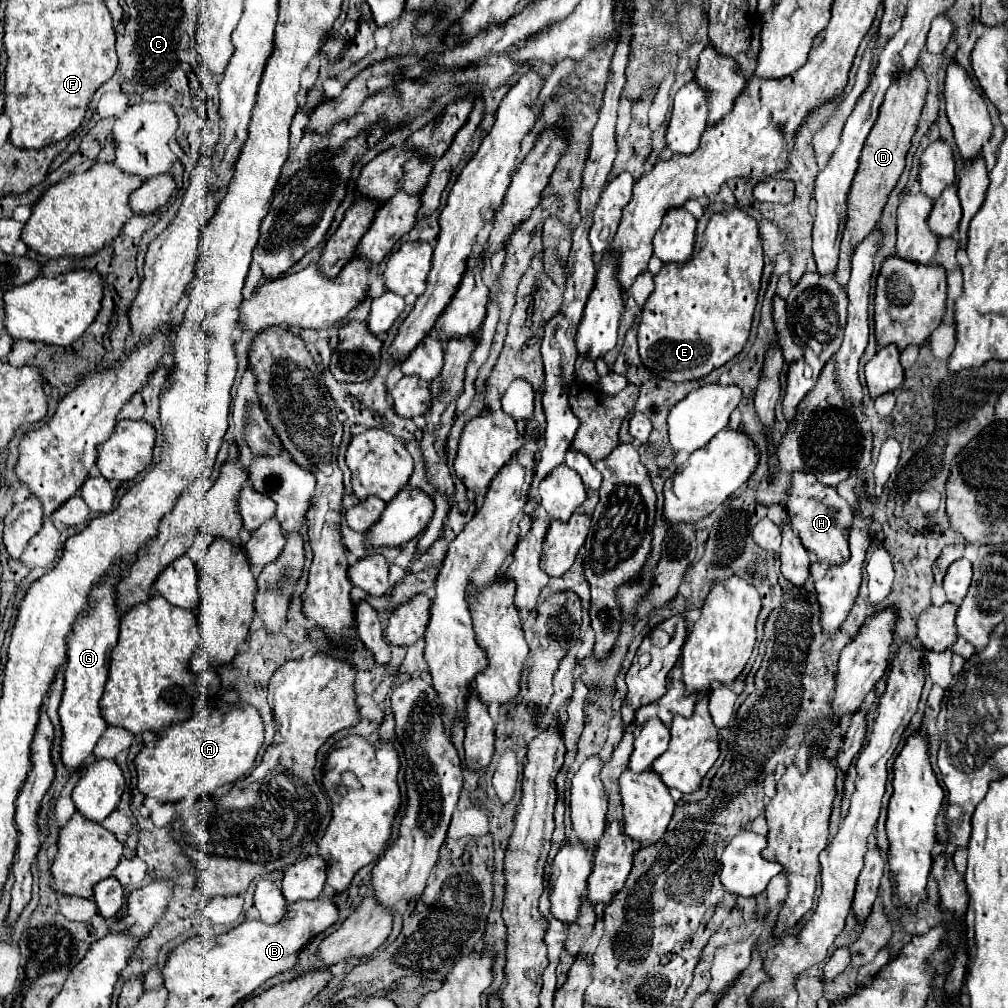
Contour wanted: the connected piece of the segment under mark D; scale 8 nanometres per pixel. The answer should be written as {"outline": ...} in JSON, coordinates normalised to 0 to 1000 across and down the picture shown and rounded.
{"outline":[[[908,67],[894,79],[888,79],[878,93],[870,121],[858,139],[848,177],[844,181],[844,190],[840,194],[840,220],[838,220],[838,228],[834,234],[832,266],[828,270],[828,274],[836,286],[840,284],[840,278],[842,278],[844,252],[846,252],[848,244],[866,230],[870,218],[874,216],[874,208],[880,200],[880,194],[886,188],[886,185],[890,183],[890,179],[898,167],[898,153],[900,153],[900,149],[904,145],[904,137],[910,129],[914,107],[918,103],[918,93],[920,93],[920,79],[918,79],[918,73],[914,67]]]}

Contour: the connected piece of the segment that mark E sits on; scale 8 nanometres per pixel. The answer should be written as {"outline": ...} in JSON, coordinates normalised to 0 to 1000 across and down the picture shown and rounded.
{"outline":[[[727,204],[725,208],[721,206],[717,212],[705,214],[699,234],[699,244],[684,260],[658,262],[656,270],[648,276],[650,288],[646,290],[636,308],[636,319],[632,329],[636,359],[646,371],[664,379],[693,377],[705,367],[723,359],[727,353],[731,353],[743,335],[745,317],[751,304],[751,290],[757,272],[757,246],[751,220],[737,208]]]}

